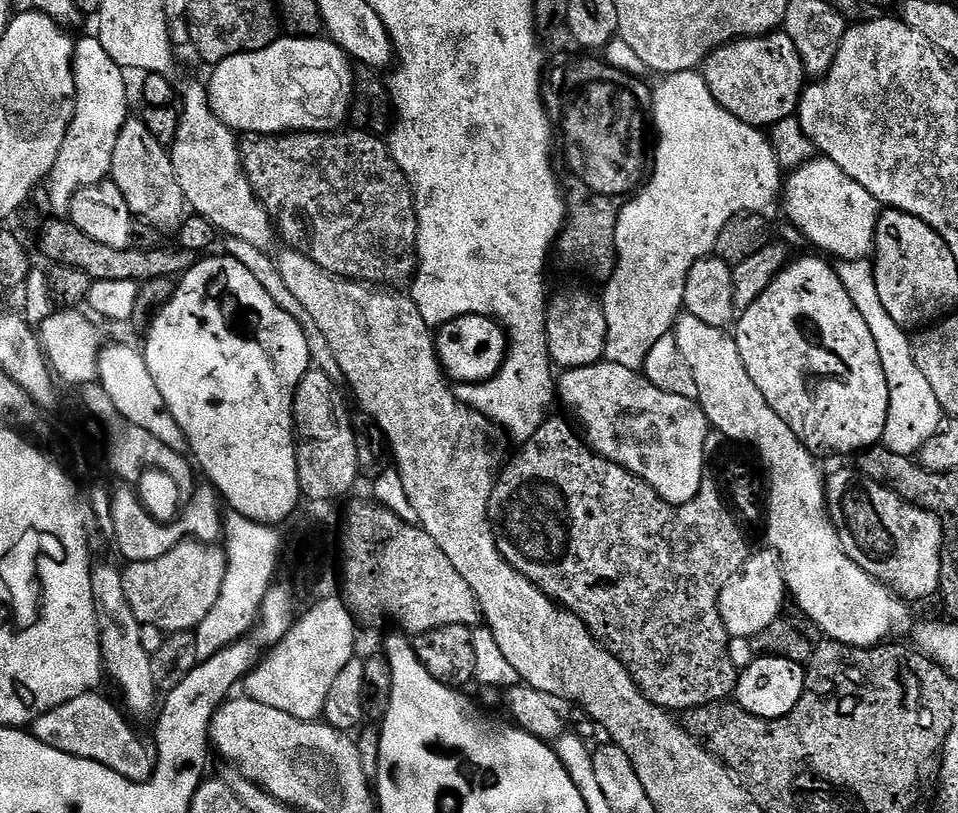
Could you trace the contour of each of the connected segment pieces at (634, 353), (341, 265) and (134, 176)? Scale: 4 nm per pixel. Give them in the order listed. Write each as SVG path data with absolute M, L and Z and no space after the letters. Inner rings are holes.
M699 71L674 72L661 80L664 81L652 92L650 109L651 119L656 119L660 145L654 148L654 163L646 183L620 211L616 223L616 269L603 285L602 295L608 323L604 360L637 370L643 369L646 354L650 354L654 342L673 331L675 320L684 308L685 280L694 262L715 253L722 226L726 226L730 218L746 212L765 218L779 217L782 212L780 164L784 170L791 170L814 156L810 138L806 138L799 119L789 118L772 125L771 144L761 129L734 118L734 114L718 106Z
M337 130L335 132L293 132L291 134L281 134L278 136L258 136L248 138L239 145L244 173L252 183L252 189L256 191L260 198L260 203L268 211L273 225L278 229L279 235L284 236L288 246L303 246L307 255L312 257L314 263L322 266L335 276L343 276L345 280L359 280L373 286L396 286L411 281L416 274L416 204L412 200L412 188L408 184L408 179L404 177L404 172L394 162L389 145L379 136L374 136L370 132L359 130Z
M129 118L122 126L114 146L110 180L122 190L122 198L126 198L126 206L130 206L133 217L159 230L179 228L186 215L182 186L178 186L169 149L146 130L143 119Z

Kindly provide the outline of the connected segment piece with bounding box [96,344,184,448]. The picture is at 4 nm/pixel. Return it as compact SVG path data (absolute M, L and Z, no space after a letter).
M128 344L101 347L96 371L98 382L106 390L106 394L110 394L110 402L114 402L124 419L134 426L150 430L150 434L154 434L154 438L158 438L166 446L176 448L184 444L182 430L162 402L162 394L158 394L158 386L154 386L154 378L150 378L150 370L146 370L144 353L139 347L131 348Z

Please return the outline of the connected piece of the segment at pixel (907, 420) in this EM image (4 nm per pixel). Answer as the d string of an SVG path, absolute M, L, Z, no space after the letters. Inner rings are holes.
M867 259L841 260L835 265L842 286L846 286L846 294L850 294L850 302L858 306L858 314L862 314L866 326L870 326L870 334L874 334L874 346L878 346L878 358L882 358L882 370L886 370L886 386L890 386L890 406L886 418L886 430L882 441L883 447L894 454L915 457L930 438L938 430L942 419L942 409L930 382L922 375L922 370L914 362L912 342L909 333L900 328L886 314L886 306L882 306L882 298L878 298L878 286L874 282L874 270Z

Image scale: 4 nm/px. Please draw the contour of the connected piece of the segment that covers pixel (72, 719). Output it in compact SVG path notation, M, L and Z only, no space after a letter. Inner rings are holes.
M93 690L54 710L43 712L30 725L32 735L38 738L38 742L54 750L98 762L102 767L114 770L114 774L122 774L122 778L127 780L151 781L154 756L149 745L147 748L136 737L135 730L128 725L129 717L119 707L116 709L106 697L99 696L100 694Z

